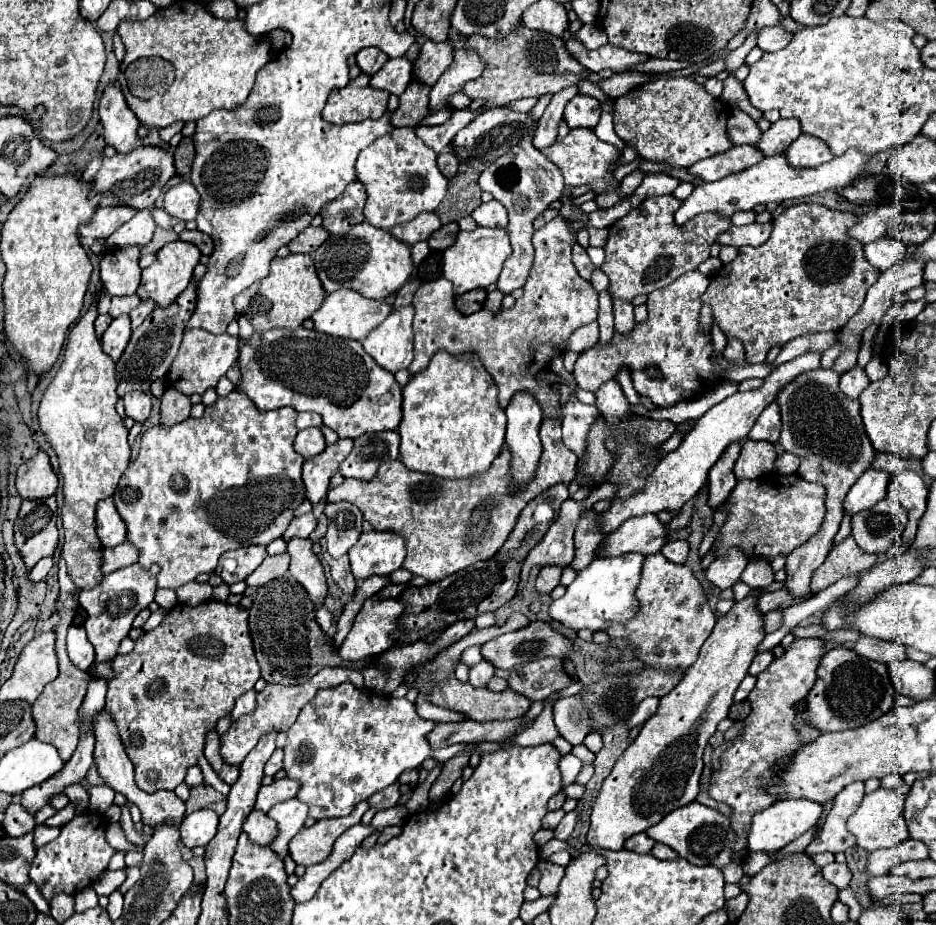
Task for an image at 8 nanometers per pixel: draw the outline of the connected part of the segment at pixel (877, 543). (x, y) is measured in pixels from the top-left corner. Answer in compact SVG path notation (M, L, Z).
M883 499L851 519L851 535L865 553L885 553L903 533L907 511L897 503Z

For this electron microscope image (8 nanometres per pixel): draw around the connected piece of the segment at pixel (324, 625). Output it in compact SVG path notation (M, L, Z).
M321 605L321 607L316 610L316 620L324 632L330 630L333 626L333 614L327 611L324 605Z

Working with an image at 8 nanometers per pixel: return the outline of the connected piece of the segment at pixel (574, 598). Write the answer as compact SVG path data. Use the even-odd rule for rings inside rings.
M629 553L619 557L595 557L589 567L577 573L575 581L567 587L567 593L553 601L549 615L555 621L579 631L583 627L591 631L603 631L609 621L627 621L637 611L635 589L641 579L645 557L641 553Z

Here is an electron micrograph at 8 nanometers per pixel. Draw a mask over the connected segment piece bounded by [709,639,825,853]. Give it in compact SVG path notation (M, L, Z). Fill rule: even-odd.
M795 639L793 645L785 651L783 659L775 659L769 665L769 669L757 675L757 685L749 693L751 713L745 719L745 731L739 739L735 739L733 747L721 755L721 767L713 773L709 795L715 801L733 807L731 825L739 835L735 853L739 853L745 847L745 835L753 819L753 813L767 809L775 801L767 791L763 791L767 779L773 775L775 763L785 759L785 755L793 755L801 747L797 733L793 729L793 705L801 701L813 687L817 679L815 669L823 655L823 639Z

